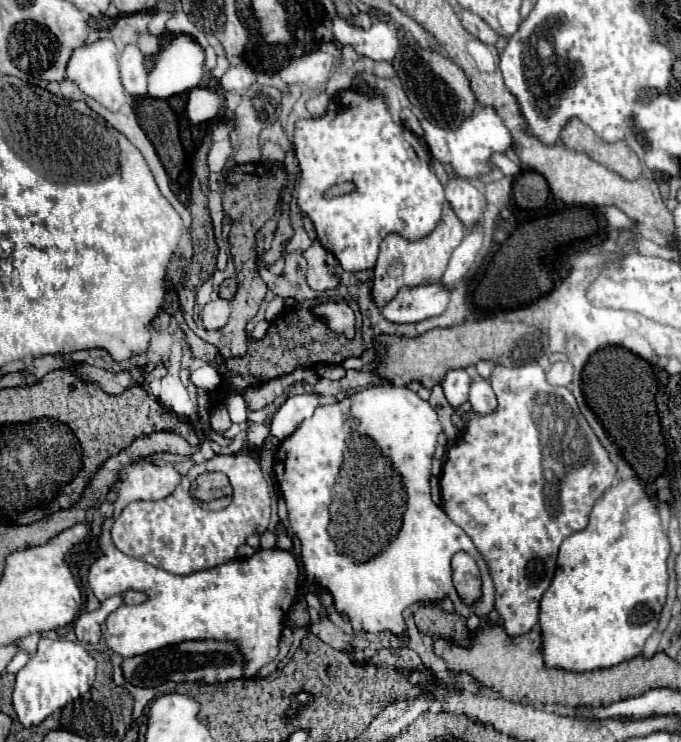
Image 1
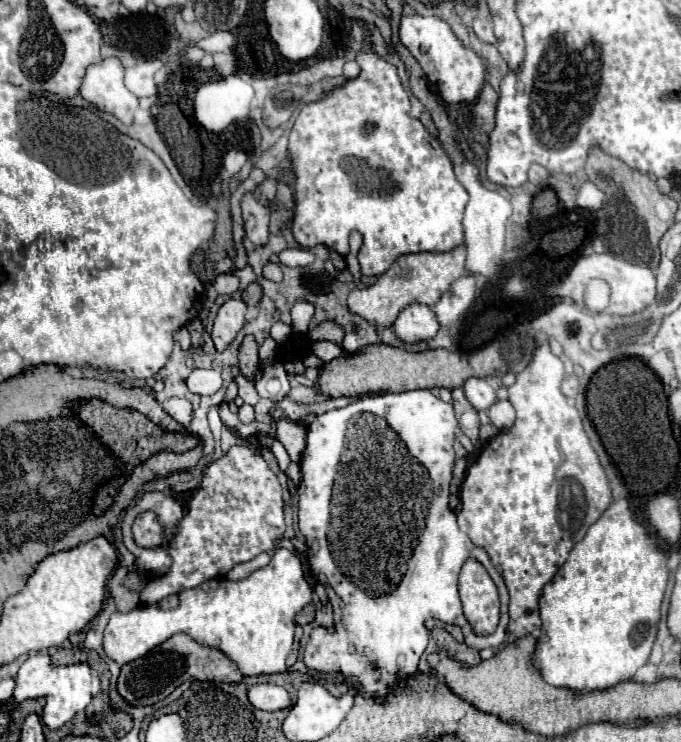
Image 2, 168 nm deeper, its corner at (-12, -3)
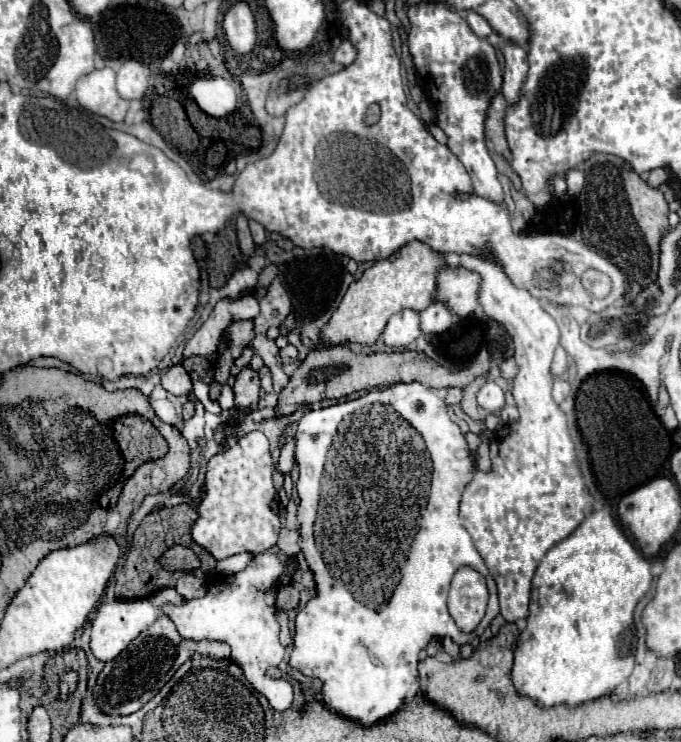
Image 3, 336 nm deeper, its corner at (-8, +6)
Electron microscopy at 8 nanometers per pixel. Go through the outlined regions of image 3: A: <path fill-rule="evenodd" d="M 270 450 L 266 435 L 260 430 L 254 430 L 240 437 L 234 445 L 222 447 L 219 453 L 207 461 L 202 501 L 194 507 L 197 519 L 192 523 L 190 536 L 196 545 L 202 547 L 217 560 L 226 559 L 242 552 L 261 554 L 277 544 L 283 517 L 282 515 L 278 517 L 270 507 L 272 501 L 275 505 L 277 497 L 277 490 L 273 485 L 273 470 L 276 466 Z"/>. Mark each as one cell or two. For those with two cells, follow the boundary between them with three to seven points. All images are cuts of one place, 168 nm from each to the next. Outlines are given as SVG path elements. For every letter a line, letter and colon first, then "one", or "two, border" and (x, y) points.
A: one

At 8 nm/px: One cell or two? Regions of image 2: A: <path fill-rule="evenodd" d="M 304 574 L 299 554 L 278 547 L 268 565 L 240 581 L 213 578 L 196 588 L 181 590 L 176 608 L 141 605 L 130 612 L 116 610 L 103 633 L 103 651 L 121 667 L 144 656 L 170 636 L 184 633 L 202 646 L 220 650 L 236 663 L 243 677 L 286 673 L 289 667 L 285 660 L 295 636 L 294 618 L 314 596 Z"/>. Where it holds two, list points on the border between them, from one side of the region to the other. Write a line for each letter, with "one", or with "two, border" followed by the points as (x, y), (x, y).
A: one

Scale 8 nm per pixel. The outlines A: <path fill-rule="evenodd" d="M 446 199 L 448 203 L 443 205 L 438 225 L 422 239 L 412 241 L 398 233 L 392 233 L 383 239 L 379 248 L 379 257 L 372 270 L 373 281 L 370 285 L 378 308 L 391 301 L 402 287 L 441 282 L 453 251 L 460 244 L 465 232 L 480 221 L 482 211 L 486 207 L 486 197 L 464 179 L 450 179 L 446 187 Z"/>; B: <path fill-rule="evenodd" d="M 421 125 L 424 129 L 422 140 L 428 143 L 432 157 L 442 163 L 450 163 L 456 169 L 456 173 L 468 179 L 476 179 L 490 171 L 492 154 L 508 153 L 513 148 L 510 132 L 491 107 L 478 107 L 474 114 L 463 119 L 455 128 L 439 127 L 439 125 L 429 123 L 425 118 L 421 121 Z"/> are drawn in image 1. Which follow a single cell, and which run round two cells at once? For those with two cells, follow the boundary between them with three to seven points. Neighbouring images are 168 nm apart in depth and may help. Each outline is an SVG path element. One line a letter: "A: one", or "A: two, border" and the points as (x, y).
A: two, border (449, 203), (451, 209), (467, 229)
B: one

